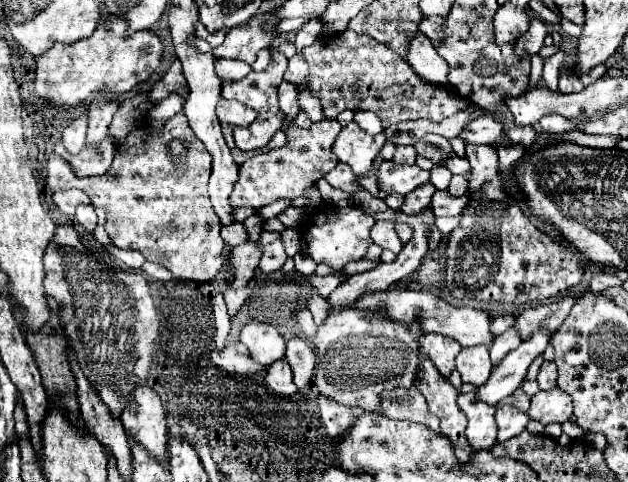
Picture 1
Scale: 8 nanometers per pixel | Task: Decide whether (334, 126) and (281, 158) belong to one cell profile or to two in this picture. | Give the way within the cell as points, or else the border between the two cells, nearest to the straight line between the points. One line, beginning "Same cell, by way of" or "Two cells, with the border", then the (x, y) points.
Same cell, by way of (313, 144), (311, 155)

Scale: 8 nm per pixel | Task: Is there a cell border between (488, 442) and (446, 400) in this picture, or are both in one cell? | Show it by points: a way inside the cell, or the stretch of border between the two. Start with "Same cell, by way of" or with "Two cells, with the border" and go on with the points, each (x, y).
Two cells, with the border (459, 394), (457, 404), (460, 411), (467, 417), (465, 434), (473, 450)

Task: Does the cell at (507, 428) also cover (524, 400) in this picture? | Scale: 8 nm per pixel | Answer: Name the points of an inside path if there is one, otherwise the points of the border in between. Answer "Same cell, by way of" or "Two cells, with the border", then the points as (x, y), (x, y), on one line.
Two cells, with the border (499, 406), (511, 405), (512, 407), (516, 407), (516, 409), (519, 409), (520, 411), (527, 413)

